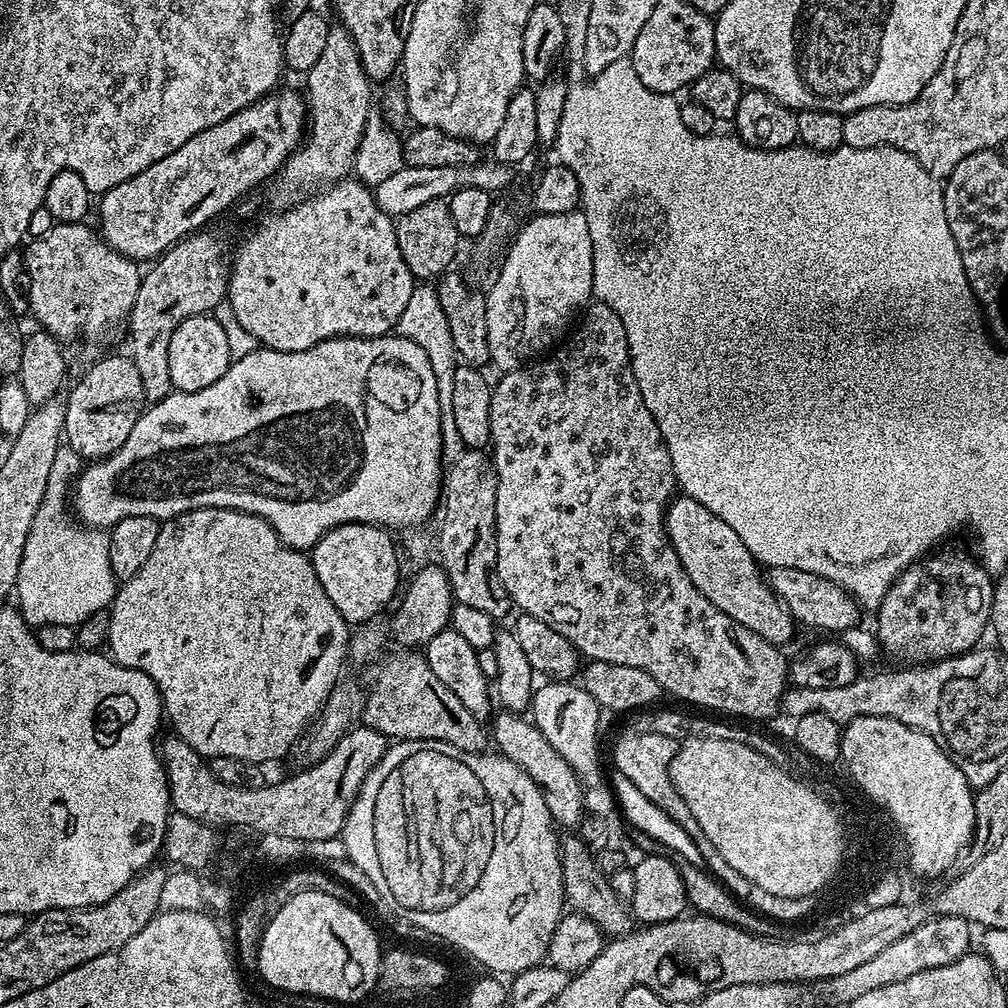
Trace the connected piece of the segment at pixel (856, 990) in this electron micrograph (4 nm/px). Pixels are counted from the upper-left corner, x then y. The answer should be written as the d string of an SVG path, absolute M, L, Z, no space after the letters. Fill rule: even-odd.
M935 916L933 920L927 920L918 930L910 930L906 938L898 938L894 946L886 946L886 950L881 950L870 962L862 962L862 966L849 970L846 974L835 976L833 980L827 981L823 985L824 992L828 996L833 996L840 1003L840 1006L847 1006L854 1002L854 998L862 998L862 994L870 994L870 990L878 990L878 986L890 986L890 982L902 982L902 978L910 978L913 974L920 974L922 970L932 970L938 966L946 966L958 958L969 955L968 943L972 940L973 929L968 921L957 916Z

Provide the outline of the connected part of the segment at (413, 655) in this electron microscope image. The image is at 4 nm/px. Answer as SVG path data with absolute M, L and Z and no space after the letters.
M416 650L396 651L400 652L385 655L376 662L381 664L374 665L368 672L363 723L396 742L433 740L458 746L458 750L483 753L487 749L484 747L490 744L485 725L474 719L458 694L434 675L424 655Z

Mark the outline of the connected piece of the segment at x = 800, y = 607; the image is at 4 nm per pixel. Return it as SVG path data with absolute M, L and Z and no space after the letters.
M778 566L767 569L766 579L770 590L777 600L781 600L787 606L788 613L797 625L804 627L805 624L808 628L821 628L824 632L842 634L861 623L862 609L855 598L842 586L819 577L818 574L796 570L793 567Z

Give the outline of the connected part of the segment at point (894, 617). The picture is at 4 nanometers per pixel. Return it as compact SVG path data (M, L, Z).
M956 548L939 552L909 565L886 590L886 598L874 612L874 631L881 649L904 666L919 666L973 651L990 628L993 577L975 555L967 556Z

